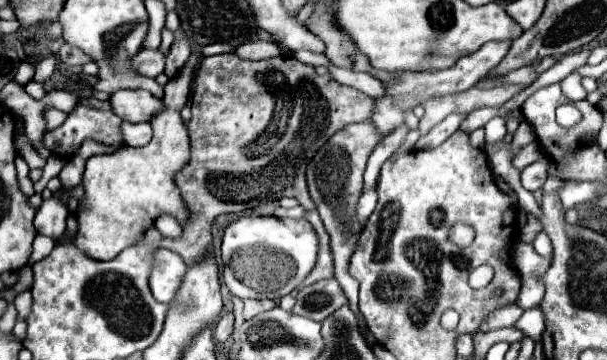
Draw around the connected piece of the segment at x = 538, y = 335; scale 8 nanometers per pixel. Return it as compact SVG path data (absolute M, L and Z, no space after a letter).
M541 307L525 311L514 327L519 330L528 327L528 334L533 336L533 340L542 340L545 324Z

